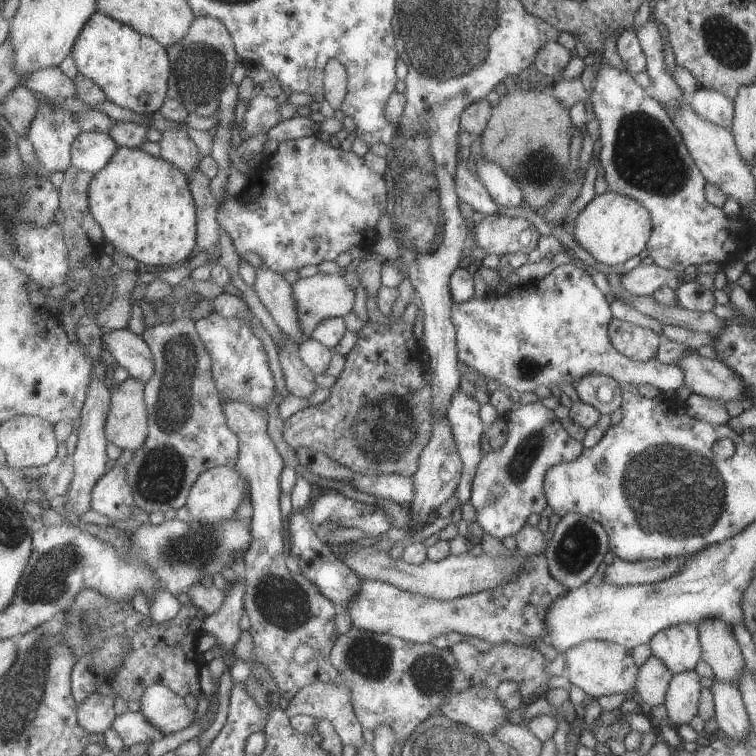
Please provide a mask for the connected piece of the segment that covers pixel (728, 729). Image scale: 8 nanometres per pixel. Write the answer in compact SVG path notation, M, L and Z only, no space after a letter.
M714 678L709 689L718 729L734 741L742 741L751 727L737 685Z

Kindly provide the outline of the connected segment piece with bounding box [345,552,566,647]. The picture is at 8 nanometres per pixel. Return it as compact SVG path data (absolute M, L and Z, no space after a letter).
M543 552L536 555L529 554L528 561L518 570L518 575L512 581L504 582L498 587L487 589L469 596L459 597L452 601L440 601L430 599L411 591L404 591L396 586L381 581L364 580L360 584L359 592L346 606L346 612L350 616L351 626L372 633L389 633L414 643L429 643L437 636L445 636L451 639L463 636L472 636L487 641L491 646L505 643L513 643L533 647L531 638L546 640L544 627L544 612L549 603L561 596L566 591L565 587L558 584L549 576L546 567L546 558Z

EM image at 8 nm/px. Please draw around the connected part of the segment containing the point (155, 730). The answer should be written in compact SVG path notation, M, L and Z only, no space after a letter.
M127 711L119 715L113 721L112 729L127 747L136 745L138 742L152 743L161 740L165 735L162 729L151 724L141 711Z

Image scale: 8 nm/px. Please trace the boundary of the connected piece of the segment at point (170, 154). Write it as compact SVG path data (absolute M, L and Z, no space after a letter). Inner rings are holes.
M170 129L162 134L161 157L176 164L186 175L192 175L196 164L201 160L199 148L186 131Z

